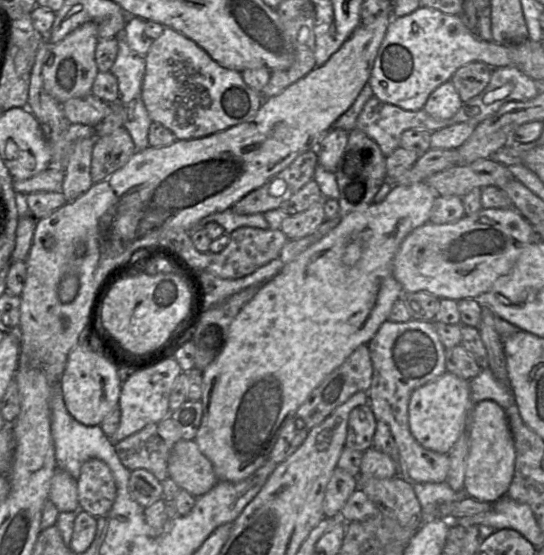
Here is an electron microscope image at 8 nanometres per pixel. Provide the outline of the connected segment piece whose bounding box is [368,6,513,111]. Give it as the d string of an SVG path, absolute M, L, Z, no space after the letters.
M421 6L411 14L393 17L379 48L368 83L379 100L408 111L421 110L440 86L451 82L458 69L471 62L484 62L495 69L513 65L508 46L499 45L493 40L480 39L468 29L459 15Z

